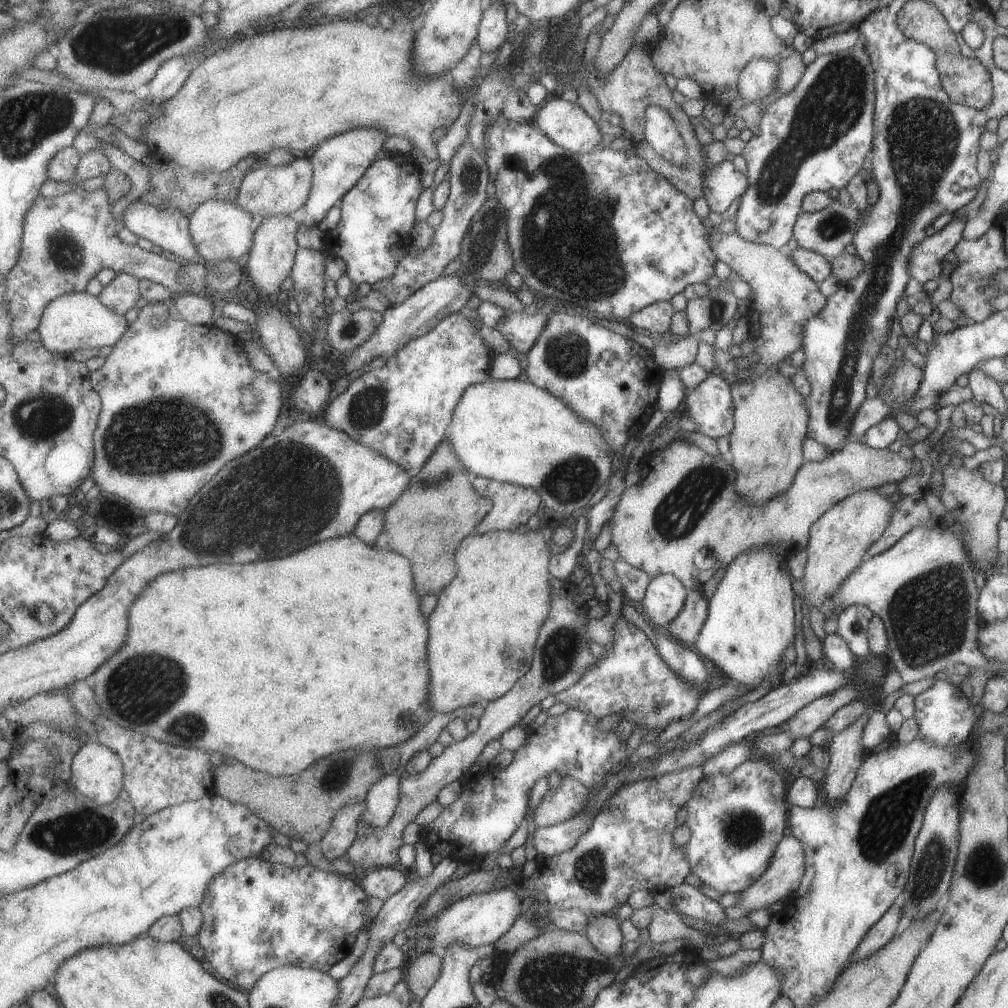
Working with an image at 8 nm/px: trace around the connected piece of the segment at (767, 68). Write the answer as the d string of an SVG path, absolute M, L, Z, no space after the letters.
M753 58L740 72L738 94L746 102L762 102L776 92L780 66L770 58Z

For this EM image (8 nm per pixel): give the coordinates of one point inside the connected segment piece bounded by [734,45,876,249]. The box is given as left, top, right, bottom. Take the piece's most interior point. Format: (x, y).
(815, 138)

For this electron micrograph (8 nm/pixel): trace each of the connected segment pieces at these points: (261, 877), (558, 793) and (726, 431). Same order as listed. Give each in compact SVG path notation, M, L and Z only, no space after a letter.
M250 856L226 868L212 882L207 899L200 906L204 911L204 924L199 940L215 970L226 980L251 992L264 975L286 965L329 972L338 962L342 962L352 954L363 928L369 926L365 930L372 930L378 920L379 914L370 918L366 914L370 899L367 889L354 876L332 869L324 871L311 862L304 868L292 868L286 864L272 864L263 856Z
M563 778L559 788L550 789L535 814L536 826L548 828L573 819L586 802L589 788L576 778Z
M714 372L685 394L685 415L691 417L697 432L718 439L728 437L735 425L731 380Z

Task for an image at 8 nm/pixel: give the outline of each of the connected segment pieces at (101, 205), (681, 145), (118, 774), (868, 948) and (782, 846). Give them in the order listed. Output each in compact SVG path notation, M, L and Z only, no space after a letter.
M105 188L92 192L71 190L57 197L40 196L32 212L24 218L24 236L20 262L8 276L8 306L14 320L16 342L28 341L34 330L40 330L43 316L51 303L61 296L86 292L88 284L102 270L112 268L119 273L130 272L144 279L154 280L179 297L201 291L215 292L207 286L212 272L208 262L184 262L179 257L168 260L156 252L148 251L137 244L120 240L120 223L112 212L112 199Z
M660 106L646 108L646 126L644 137L648 144L658 152L662 158L680 166L688 158L685 142L676 124L672 122L672 116L664 112Z
M88 742L75 756L75 784L101 805L115 803L125 789L125 764L120 753L102 742Z
M894 906L890 907L882 918L868 930L864 940L858 944L856 952L852 952L852 961L868 958L872 952L880 950L882 946L894 939L900 918L902 918L902 910L894 908Z
M786 833L776 847L768 870L765 870L764 874L759 876L754 884L749 884L748 888L739 892L737 906L752 911L766 908L773 902L786 898L786 896L792 897L804 876L804 862L806 862L806 856L804 856L804 848L802 848L800 840L794 835Z

